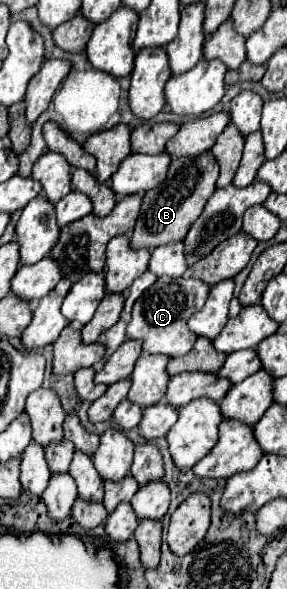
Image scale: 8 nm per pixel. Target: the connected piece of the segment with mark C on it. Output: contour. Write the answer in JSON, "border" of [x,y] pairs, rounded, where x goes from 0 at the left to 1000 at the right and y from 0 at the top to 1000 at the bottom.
{"border":[[[557,470],[523,491],[509,491],[460,521],[460,542],[446,548],[446,572],[502,579],[502,599],[564,599],[585,606],[648,603],[683,582],[683,565],[655,559],[655,542],[725,508],[732,484],[683,477],[676,470]]]}

